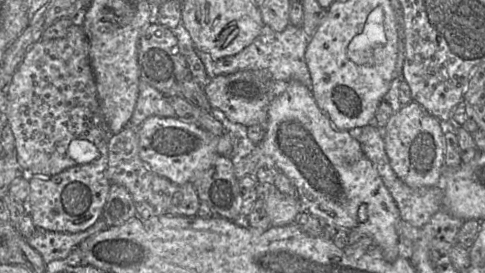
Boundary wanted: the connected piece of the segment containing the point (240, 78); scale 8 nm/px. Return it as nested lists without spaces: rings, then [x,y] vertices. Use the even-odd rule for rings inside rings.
[[[244,70],[217,76],[209,80],[203,90],[212,109],[222,111],[231,122],[242,124],[245,127],[252,125],[265,127],[271,100],[283,92],[287,84],[286,81],[267,80],[259,72]]]

